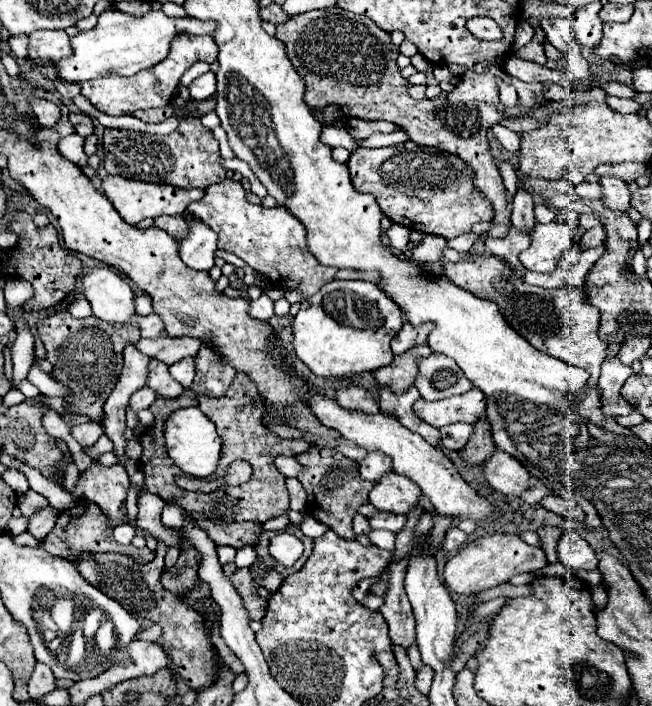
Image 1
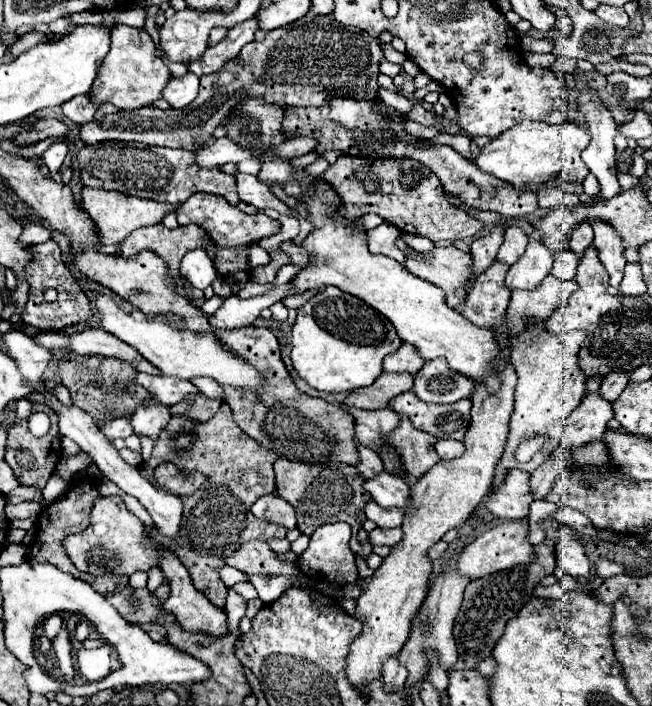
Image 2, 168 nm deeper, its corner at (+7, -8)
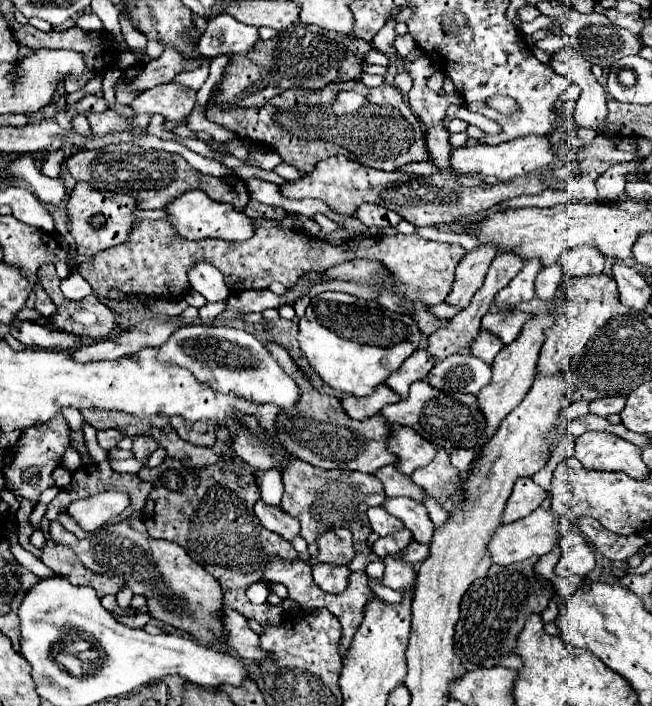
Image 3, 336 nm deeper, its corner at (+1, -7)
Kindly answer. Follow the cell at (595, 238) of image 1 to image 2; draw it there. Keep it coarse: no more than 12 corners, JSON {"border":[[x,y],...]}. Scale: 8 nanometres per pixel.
{"border":[[571,248],[555,254],[551,274],[571,280],[577,270],[577,256]]}

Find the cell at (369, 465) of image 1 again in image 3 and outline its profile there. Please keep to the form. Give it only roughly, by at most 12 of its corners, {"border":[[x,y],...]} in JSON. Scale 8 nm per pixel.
{"border":[[391,497],[383,507],[415,541],[431,543],[435,525],[423,503]]}

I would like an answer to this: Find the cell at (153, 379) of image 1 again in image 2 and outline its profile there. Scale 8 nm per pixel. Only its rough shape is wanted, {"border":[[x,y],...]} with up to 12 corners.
{"border":[[151,396],[137,406],[131,426],[157,440],[171,418],[169,406]]}

